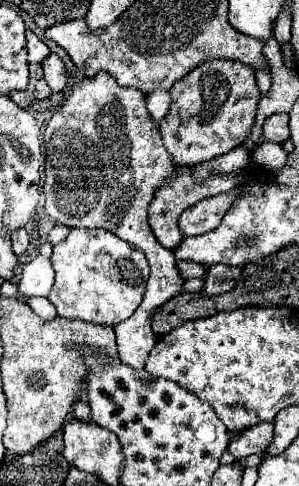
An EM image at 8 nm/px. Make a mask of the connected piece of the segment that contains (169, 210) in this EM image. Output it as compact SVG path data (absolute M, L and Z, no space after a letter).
M179 167L177 179L171 181L169 185L163 185L163 187L157 191L157 195L153 197L151 205L149 205L149 225L151 225L151 231L155 233L157 241L159 241L165 249L169 249L169 251L173 251L177 245L181 245L183 235L181 235L181 231L177 229L177 217L179 217L187 207L195 205L197 201L201 201L201 199L205 199L205 197L231 191L233 185L239 183L237 179L239 179L241 175L245 175L245 171L239 171L239 173L233 173L233 175L215 175L215 177L211 177L209 181L205 181L205 183L201 183L201 185L195 185L193 179L191 179L191 169L189 169L189 167Z

